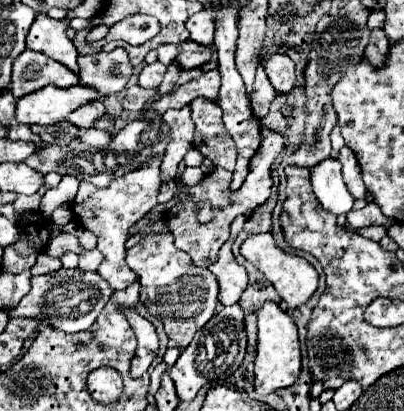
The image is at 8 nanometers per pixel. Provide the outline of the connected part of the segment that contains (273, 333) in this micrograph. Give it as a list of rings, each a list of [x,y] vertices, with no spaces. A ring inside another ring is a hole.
[[[265,302],[257,318],[259,338],[257,338],[257,356],[255,356],[255,392],[269,394],[279,388],[287,388],[297,382],[301,374],[301,348],[297,326],[293,318],[279,308],[275,302]]]

